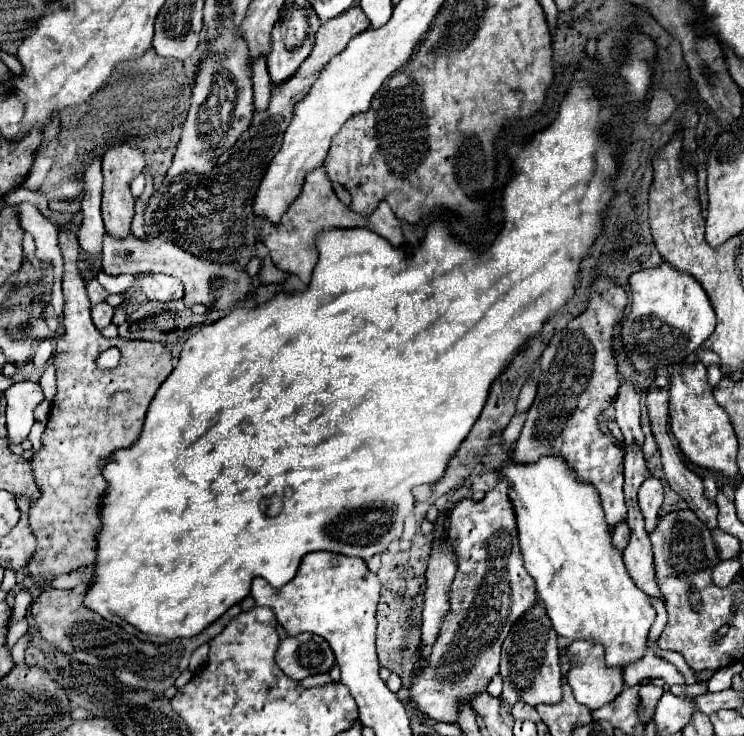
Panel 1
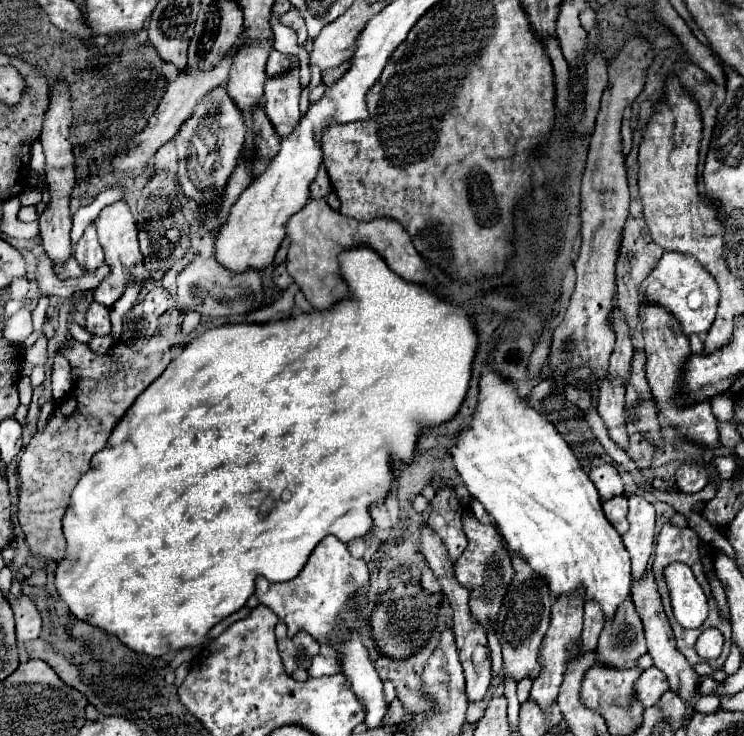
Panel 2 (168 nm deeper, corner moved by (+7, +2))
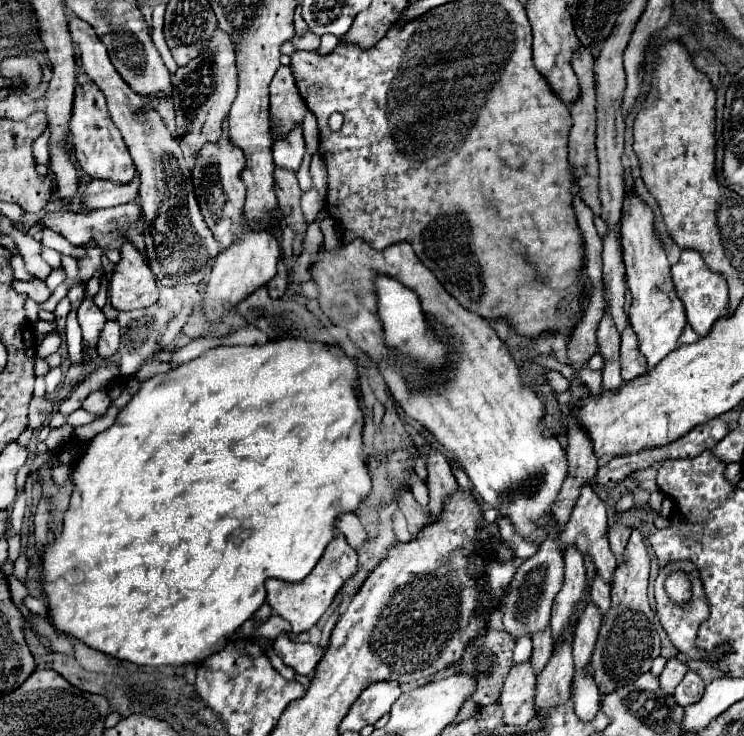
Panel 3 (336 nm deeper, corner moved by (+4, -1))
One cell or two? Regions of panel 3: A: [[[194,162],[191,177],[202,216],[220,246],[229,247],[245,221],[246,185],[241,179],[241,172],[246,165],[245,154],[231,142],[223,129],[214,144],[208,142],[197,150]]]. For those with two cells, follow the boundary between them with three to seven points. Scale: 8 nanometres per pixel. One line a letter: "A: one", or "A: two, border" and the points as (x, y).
A: one

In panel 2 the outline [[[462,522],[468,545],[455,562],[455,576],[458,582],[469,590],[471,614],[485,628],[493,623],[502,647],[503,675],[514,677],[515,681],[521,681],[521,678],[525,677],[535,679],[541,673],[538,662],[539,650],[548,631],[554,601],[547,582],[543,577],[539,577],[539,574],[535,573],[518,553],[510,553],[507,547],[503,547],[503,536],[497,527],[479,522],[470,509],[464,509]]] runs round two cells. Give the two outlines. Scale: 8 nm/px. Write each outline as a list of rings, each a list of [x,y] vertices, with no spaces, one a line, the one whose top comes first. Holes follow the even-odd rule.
[[[464,509],[462,522],[468,545],[455,562],[455,576],[458,582],[469,590],[471,614],[478,623],[482,623],[487,628],[496,620],[502,599],[511,578],[514,578],[511,553],[507,547],[503,547],[503,536],[498,528],[479,522],[470,509]]]
[[[511,553],[514,578],[511,578],[507,592],[502,599],[502,604],[496,620],[493,622],[503,654],[503,675],[514,677],[515,681],[521,678],[532,677],[535,679],[541,673],[538,662],[541,642],[548,631],[551,618],[553,597],[543,577],[527,565],[518,553]]]

